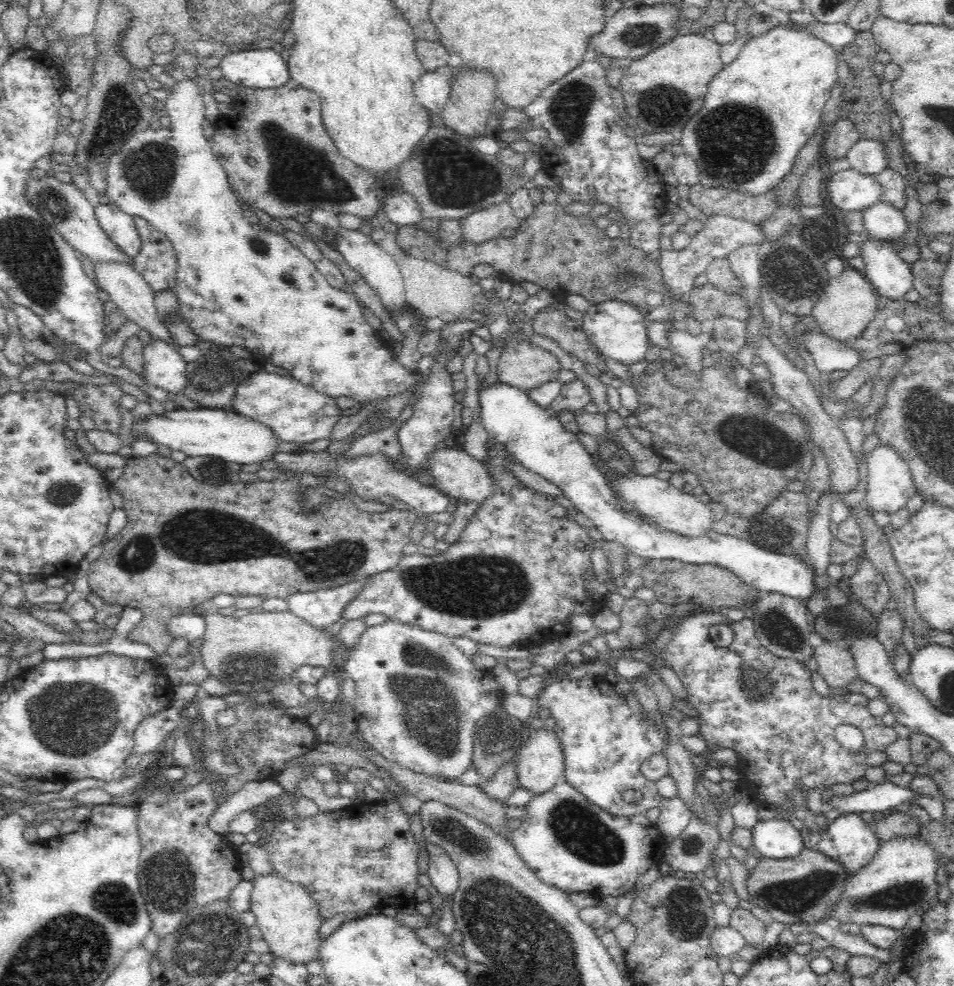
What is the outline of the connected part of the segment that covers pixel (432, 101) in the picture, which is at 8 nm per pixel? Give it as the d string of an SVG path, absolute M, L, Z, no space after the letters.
M442 70L426 71L417 78L413 91L418 102L430 114L439 115L448 102L452 85L449 76Z

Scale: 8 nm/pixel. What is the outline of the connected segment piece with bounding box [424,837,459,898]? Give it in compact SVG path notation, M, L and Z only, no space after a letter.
M424 837L426 843L426 856L428 856L429 869L427 874L431 878L432 886L435 886L442 894L453 894L459 887L459 872L456 863L452 862L450 855L446 854L444 847L431 842Z

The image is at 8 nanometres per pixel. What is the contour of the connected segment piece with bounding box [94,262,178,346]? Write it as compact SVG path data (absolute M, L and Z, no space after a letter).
M94 262L94 267L98 275L97 284L108 292L112 302L124 311L127 318L139 326L146 338L178 346L175 343L176 336L170 331L165 321L158 317L151 286L135 269L124 264L114 264L114 262Z

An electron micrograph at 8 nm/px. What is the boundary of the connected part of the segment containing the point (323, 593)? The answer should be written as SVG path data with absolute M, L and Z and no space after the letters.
M363 578L317 591L293 592L285 598L285 601L289 611L296 616L316 627L328 629L332 622L341 618L342 609L364 583Z

